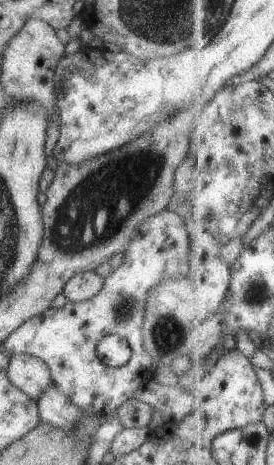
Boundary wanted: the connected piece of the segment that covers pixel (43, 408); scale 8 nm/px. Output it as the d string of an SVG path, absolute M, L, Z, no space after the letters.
M53 384L43 389L43 392L36 398L35 404L41 422L52 424L66 431L74 427L83 414L82 410Z

